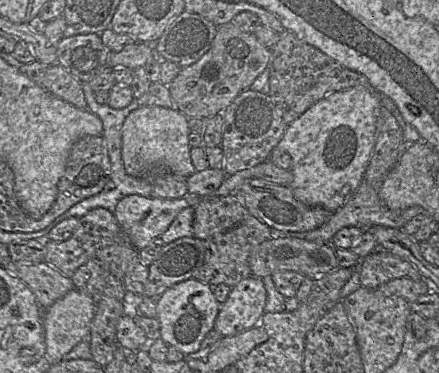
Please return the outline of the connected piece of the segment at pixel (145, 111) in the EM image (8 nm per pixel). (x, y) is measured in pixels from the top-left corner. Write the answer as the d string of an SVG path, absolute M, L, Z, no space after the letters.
M139 106L126 117L122 126L122 160L125 171L132 177L169 171L189 178L196 172L190 157L189 133L188 117L176 108Z

